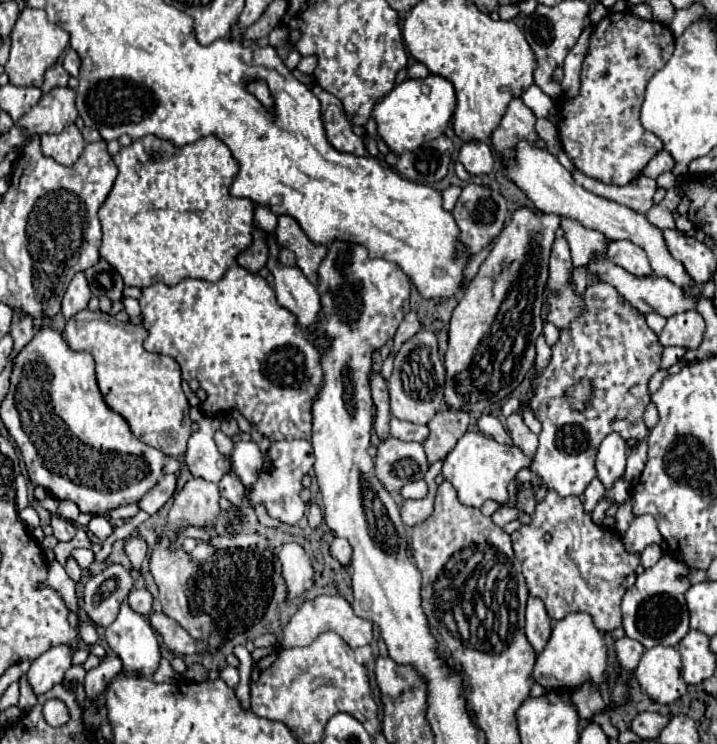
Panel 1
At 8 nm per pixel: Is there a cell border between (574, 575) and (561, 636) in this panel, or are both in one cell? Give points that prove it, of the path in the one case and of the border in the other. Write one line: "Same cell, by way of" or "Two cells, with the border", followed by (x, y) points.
Two cells, with the border (553, 622), (561, 621), (570, 613), (587, 613), (588, 615), (592, 616), (592, 619), (594, 620), (594, 625), (596, 625), (596, 627), (603, 634)

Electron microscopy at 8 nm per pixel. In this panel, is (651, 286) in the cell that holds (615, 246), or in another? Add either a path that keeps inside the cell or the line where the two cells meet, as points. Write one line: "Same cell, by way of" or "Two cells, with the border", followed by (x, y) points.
Two cells, with the border (607, 258), (618, 265), (618, 267), (628, 271), (628, 273), (636, 275), (636, 277), (649, 277), (653, 274)

